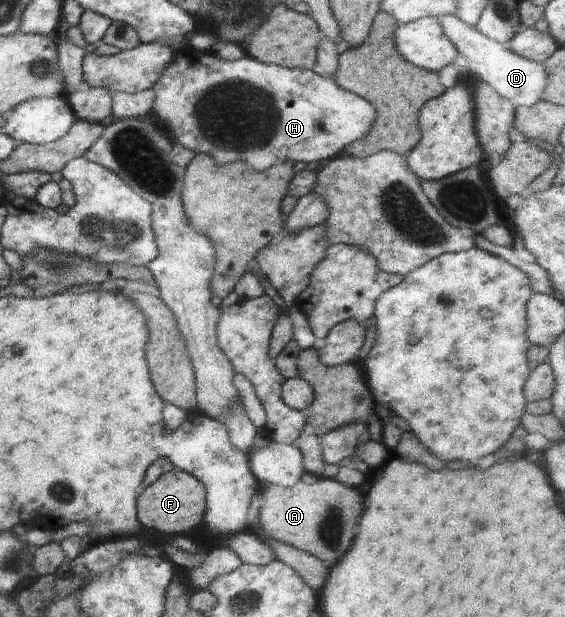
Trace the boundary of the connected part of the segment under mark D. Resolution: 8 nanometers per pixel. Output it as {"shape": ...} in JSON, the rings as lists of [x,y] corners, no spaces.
{"shape":[[[439,16],[440,26],[444,34],[457,48],[463,62],[467,61],[467,68],[481,81],[489,84],[501,97],[513,103],[515,109],[519,105],[531,107],[535,105],[545,87],[547,87],[547,70],[543,62],[521,57],[506,48],[501,42],[483,35],[477,28],[463,23],[457,16]]]}

